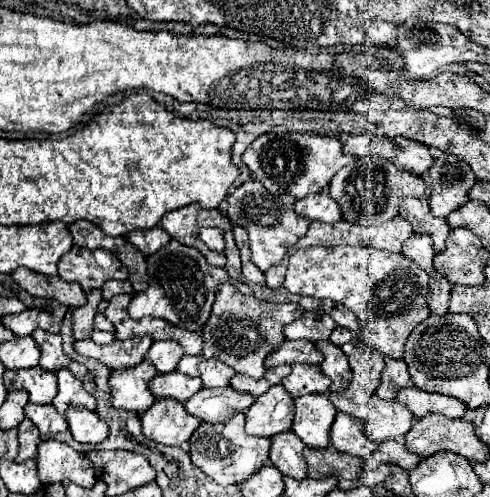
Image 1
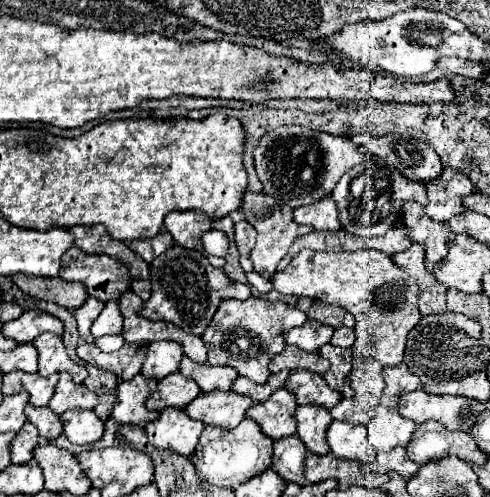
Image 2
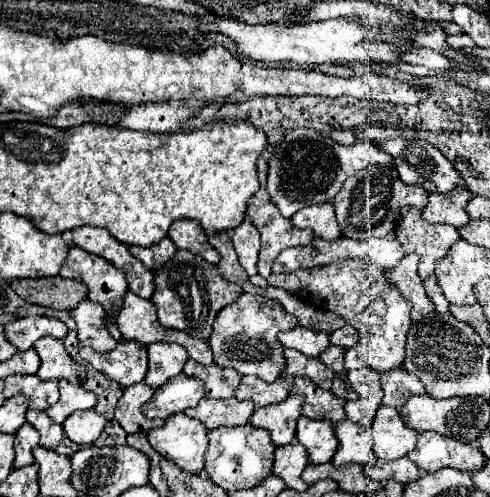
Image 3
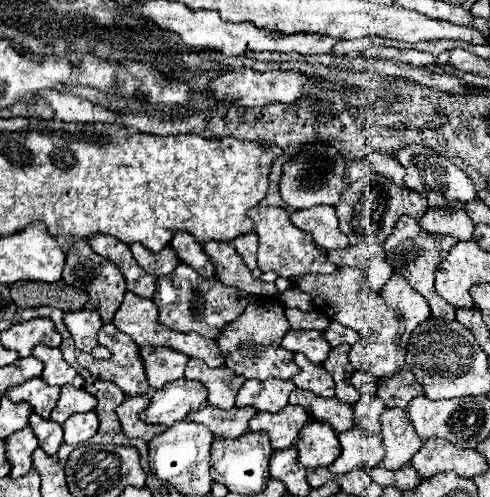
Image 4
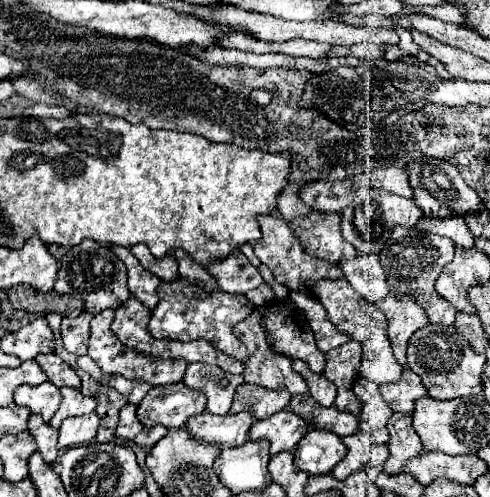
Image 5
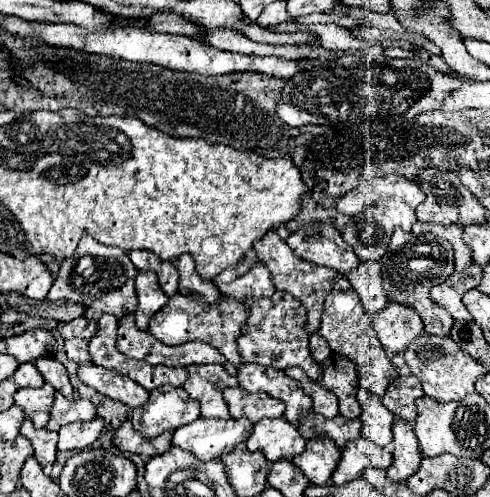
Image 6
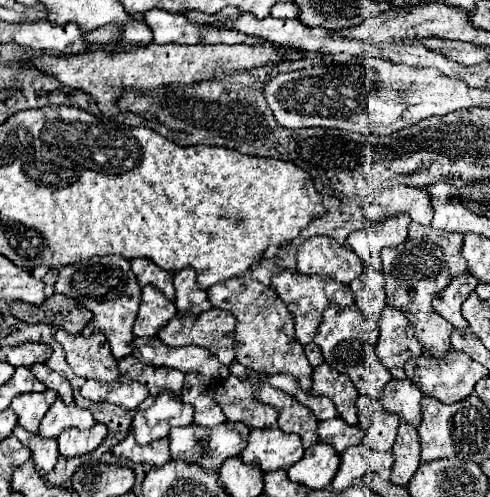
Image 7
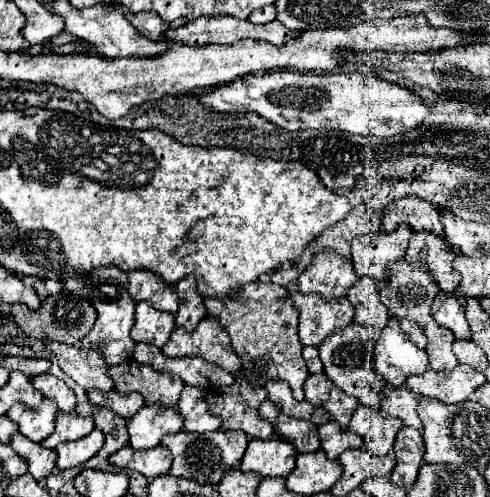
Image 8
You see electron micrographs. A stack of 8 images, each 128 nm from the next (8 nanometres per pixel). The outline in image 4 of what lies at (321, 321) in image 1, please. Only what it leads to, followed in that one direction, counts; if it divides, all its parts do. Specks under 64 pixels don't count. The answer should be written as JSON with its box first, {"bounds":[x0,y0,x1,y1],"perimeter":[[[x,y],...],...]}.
{"bounds":[282,330,330,364],"perimeter":[[[288,330],[282,338],[282,346],[290,352],[306,354],[312,364],[322,364],[330,352],[330,344],[322,332],[316,330]]]}

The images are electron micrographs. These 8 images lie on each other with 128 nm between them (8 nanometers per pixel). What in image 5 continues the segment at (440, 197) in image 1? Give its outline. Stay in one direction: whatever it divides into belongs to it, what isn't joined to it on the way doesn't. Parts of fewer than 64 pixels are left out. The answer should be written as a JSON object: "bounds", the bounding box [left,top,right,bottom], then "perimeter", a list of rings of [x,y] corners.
{"bounds":[420,216,474,248],"perimeter":[[[450,216],[448,220],[424,218],[420,222],[420,228],[428,230],[428,232],[442,234],[442,236],[448,236],[460,248],[472,248],[474,246],[474,236],[468,232],[468,226],[464,222],[464,216]]]}

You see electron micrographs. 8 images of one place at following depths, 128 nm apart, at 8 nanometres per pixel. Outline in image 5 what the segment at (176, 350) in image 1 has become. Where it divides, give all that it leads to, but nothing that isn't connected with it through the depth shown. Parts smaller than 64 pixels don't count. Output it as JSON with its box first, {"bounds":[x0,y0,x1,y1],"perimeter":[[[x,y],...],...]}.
{"bounds":[88,310,186,386],"perimeter":[[[104,310],[98,316],[94,316],[92,320],[92,336],[90,336],[90,344],[88,344],[88,356],[108,374],[122,374],[126,378],[140,378],[150,382],[152,386],[164,386],[164,384],[172,384],[172,382],[180,382],[184,378],[186,372],[186,362],[184,360],[176,360],[176,358],[154,358],[148,360],[144,354],[134,352],[132,348],[124,348],[124,344],[120,344],[120,340],[112,334],[110,324],[114,320],[114,310]]]}

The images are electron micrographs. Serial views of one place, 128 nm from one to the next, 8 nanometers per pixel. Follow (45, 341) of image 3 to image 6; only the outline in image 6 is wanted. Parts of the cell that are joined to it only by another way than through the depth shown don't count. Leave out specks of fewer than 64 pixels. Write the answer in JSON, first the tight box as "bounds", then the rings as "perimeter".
{"bounds":[34,358,74,398],"perimeter":[[[40,358],[34,364],[50,386],[60,390],[66,398],[74,398],[74,388],[68,380],[68,372],[66,372],[64,364],[60,364],[56,358]]]}

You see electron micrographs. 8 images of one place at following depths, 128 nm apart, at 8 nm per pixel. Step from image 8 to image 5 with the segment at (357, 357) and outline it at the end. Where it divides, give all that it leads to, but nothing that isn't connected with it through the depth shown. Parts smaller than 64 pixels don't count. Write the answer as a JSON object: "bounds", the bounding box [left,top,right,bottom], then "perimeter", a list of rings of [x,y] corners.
{"bounds":[312,278,402,384],"perimeter":[[[344,278],[318,280],[318,284],[314,286],[312,292],[326,308],[332,324],[338,330],[352,334],[354,340],[358,340],[362,344],[362,363],[359,368],[359,376],[364,376],[366,380],[372,380],[376,384],[390,384],[390,382],[400,380],[402,366],[396,362],[392,348],[388,344],[388,334],[386,334],[388,320],[386,320],[384,312],[380,312],[374,304],[368,304],[368,300],[364,300]]]}

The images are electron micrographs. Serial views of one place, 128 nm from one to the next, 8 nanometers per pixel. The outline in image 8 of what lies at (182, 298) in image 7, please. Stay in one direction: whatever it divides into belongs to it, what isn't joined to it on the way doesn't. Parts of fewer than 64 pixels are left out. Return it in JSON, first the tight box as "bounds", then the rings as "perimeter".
{"bounds":[174,276,206,332],"perimeter":[[[186,276],[184,280],[180,280],[180,284],[176,284],[174,290],[180,298],[180,308],[176,312],[176,324],[192,332],[198,326],[198,322],[206,316],[204,298],[198,294],[196,280],[192,276]]]}

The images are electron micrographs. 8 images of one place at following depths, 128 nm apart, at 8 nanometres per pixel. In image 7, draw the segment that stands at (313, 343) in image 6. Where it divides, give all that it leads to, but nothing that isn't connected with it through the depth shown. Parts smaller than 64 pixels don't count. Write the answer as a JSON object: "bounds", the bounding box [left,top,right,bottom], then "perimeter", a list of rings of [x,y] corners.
{"bounds":[304,342,324,368],"perimeter":[[[314,342],[306,344],[306,346],[304,346],[304,350],[306,350],[306,356],[308,356],[308,360],[310,360],[310,364],[312,364],[314,368],[316,368],[316,366],[320,366],[320,364],[324,362],[322,352],[320,352],[320,348],[318,348]]]}

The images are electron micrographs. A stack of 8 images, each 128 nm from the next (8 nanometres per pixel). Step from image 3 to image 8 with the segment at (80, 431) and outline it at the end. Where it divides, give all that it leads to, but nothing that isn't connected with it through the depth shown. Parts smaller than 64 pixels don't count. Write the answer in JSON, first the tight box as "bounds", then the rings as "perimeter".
{"bounds":[56,428,104,470],"perimeter":[[[94,428],[88,436],[80,438],[80,440],[70,440],[70,442],[64,442],[56,448],[58,452],[58,468],[66,470],[66,468],[74,468],[74,466],[80,466],[82,462],[90,460],[100,448],[104,446],[104,434]]]}

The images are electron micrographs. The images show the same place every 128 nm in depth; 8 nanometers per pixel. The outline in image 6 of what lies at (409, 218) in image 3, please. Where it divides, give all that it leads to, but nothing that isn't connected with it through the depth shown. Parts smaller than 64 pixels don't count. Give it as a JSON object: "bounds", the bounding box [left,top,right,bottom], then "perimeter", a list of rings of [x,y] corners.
{"bounds":[380,228,454,336],"perimeter":[[[396,228],[388,244],[388,250],[380,260],[380,266],[382,266],[382,280],[384,280],[384,290],[388,294],[388,300],[414,308],[422,316],[424,330],[428,334],[448,336],[454,318],[448,314],[446,308],[440,308],[434,300],[430,300],[430,288],[444,282],[454,272],[452,244],[432,234],[416,236],[412,232],[404,232],[402,228]]]}

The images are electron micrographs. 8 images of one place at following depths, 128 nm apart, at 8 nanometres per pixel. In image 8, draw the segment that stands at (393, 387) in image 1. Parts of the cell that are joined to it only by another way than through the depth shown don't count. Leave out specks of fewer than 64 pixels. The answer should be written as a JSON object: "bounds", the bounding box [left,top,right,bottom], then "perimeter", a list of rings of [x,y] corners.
{"bounds":[380,386,422,430],"perimeter":[[[384,386],[384,390],[380,392],[380,406],[384,416],[400,418],[404,426],[412,426],[416,430],[422,430],[422,420],[418,418],[418,412],[416,412],[416,406],[420,404],[420,400],[422,396],[412,392],[406,386],[400,386],[400,388]]]}

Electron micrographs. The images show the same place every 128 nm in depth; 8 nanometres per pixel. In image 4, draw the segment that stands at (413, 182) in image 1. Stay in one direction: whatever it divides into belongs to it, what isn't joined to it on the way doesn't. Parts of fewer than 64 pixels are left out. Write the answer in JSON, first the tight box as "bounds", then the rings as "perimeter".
{"bounds":[336,172,428,244],"perimeter":[[[370,172],[368,176],[350,184],[348,190],[340,196],[340,204],[336,204],[340,230],[348,236],[350,244],[358,244],[364,240],[382,244],[392,234],[392,228],[400,216],[412,216],[420,220],[426,210],[428,210],[428,200],[424,200],[424,196],[412,192],[410,188],[394,184],[392,180],[376,172]]]}

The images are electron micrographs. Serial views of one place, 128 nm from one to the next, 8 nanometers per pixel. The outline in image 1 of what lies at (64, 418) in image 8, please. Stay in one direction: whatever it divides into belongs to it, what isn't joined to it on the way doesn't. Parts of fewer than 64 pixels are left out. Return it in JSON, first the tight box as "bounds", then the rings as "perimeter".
{"bounds":[52,368,96,414],"perimeter":[[[66,368],[56,372],[58,376],[58,394],[52,400],[52,404],[56,406],[56,410],[60,414],[64,414],[70,406],[78,406],[78,408],[88,408],[94,410],[96,408],[96,398],[84,390],[82,382],[78,378],[74,378],[74,374]]]}

